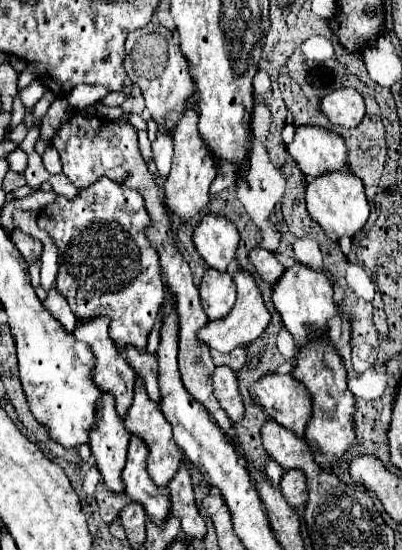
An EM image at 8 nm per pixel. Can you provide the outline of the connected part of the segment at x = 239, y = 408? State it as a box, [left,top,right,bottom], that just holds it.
[213,367,243,423]

